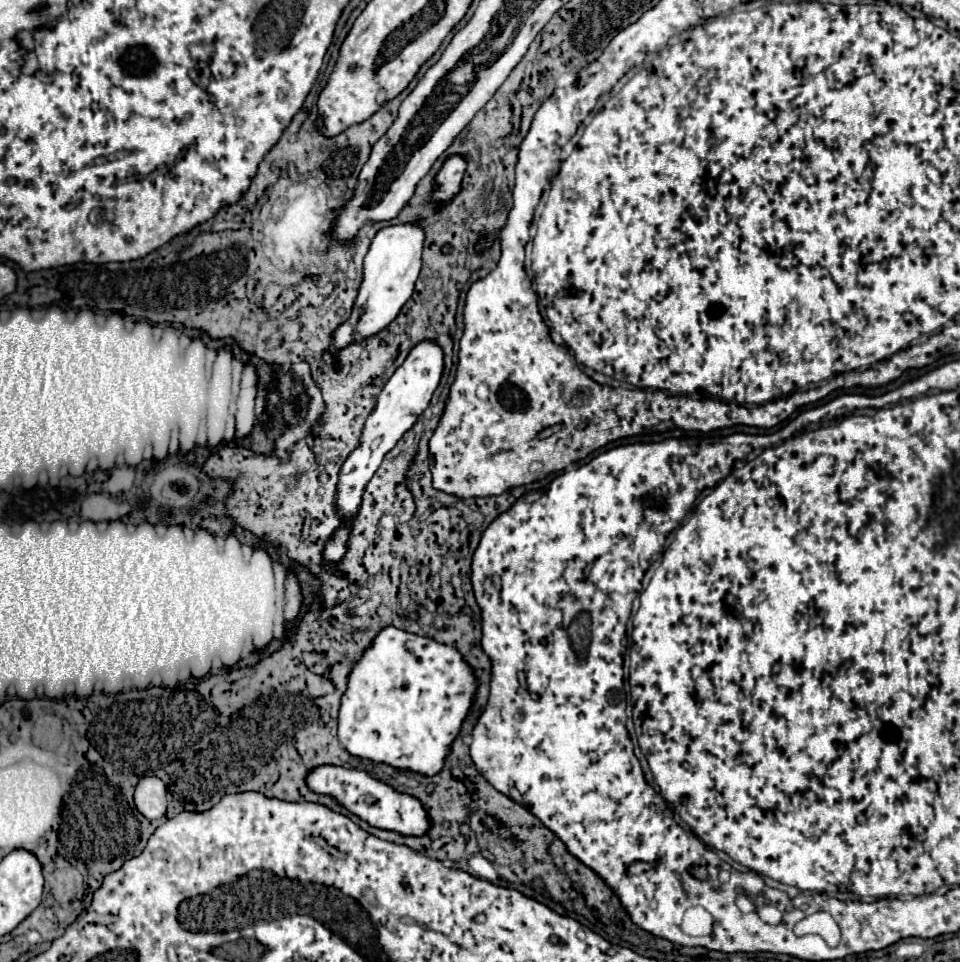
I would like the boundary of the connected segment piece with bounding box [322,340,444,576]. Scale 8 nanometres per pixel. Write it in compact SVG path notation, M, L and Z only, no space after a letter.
M426 340L426 342L420 342L416 348L412 348L412 352L404 360L404 364L394 372L394 376L382 388L374 410L366 418L358 448L348 454L348 458L344 460L342 468L340 468L340 480L338 480L338 488L336 488L336 514L340 514L342 524L336 530L336 534L326 542L324 552L322 552L322 560L326 562L324 568L330 574L342 576L342 572L336 570L336 566L346 556L348 538L350 538L350 522L356 520L356 514L360 510L362 496L364 496L364 486L372 480L374 472L380 468L384 456L396 446L396 442L414 426L418 416L428 408L430 398L432 398L434 390L440 384L442 368L444 368L442 350L434 342Z

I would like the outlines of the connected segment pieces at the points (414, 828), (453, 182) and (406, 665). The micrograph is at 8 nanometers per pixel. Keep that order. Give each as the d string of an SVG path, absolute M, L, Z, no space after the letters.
M318 766L316 770L310 770L304 780L312 792L336 798L336 802L340 802L340 806L344 806L346 810L350 810L352 814L356 814L358 818L366 820L368 824L372 824L376 828L394 830L394 832L410 834L410 836L414 836L414 834L422 836L422 834L426 834L426 830L430 826L426 810L422 808L420 802L416 802L414 796L396 792L388 784L382 784L380 780L366 774L366 771L340 768L340 766Z
M450 156L440 168L440 172L436 174L438 188L434 190L432 200L442 204L442 202L448 202L454 194L458 194L464 170L466 170L466 160L462 156Z
M386 626L376 634L372 646L364 650L348 674L348 688L342 696L338 716L338 738L352 756L386 762L394 768L408 768L426 776L438 774L450 752L450 744L460 732L476 686L478 682L472 668L462 660L458 650L438 644L432 638L422 638L400 628Z

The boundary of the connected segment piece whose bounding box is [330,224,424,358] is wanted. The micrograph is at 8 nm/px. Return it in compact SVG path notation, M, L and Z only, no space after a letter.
M400 224L382 228L370 244L370 250L364 258L364 278L352 308L352 314L342 322L330 338L330 354L336 358L338 352L352 342L362 342L372 334L384 330L408 302L414 292L414 282L420 274L420 256L422 256L424 232L416 224Z

